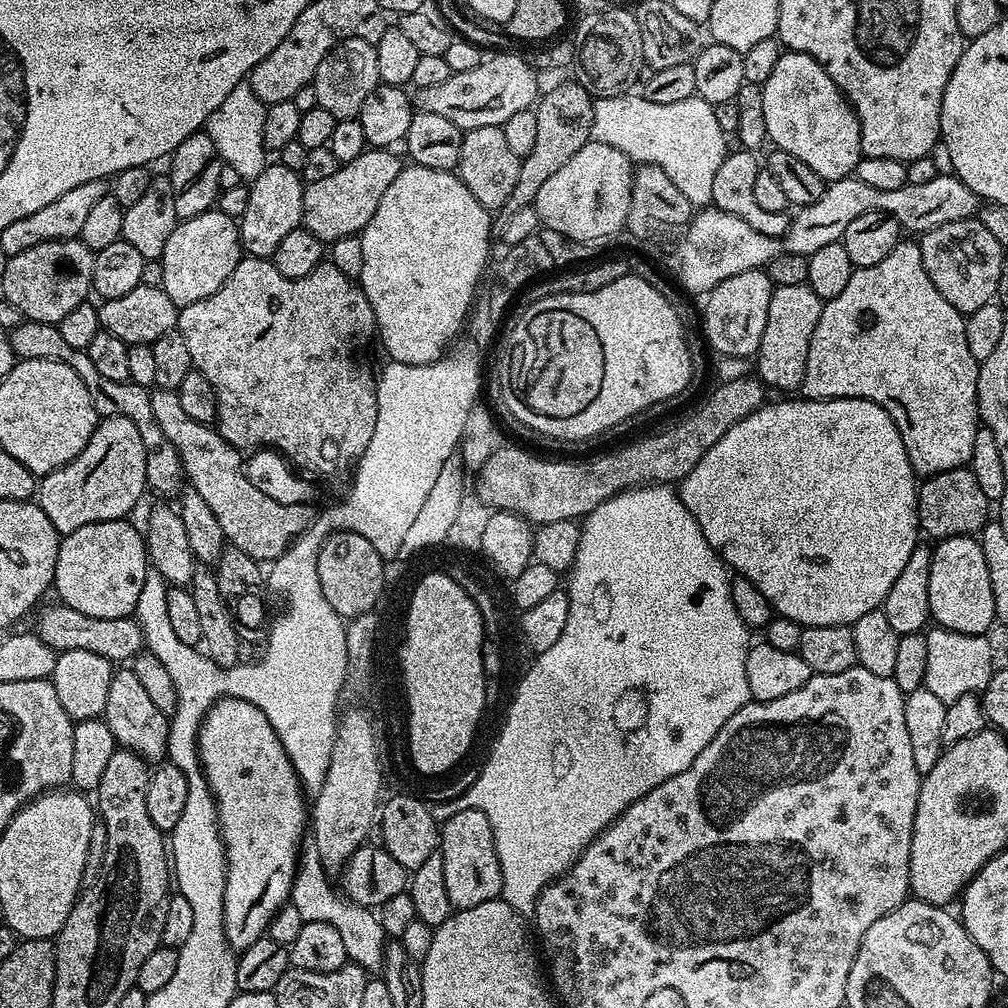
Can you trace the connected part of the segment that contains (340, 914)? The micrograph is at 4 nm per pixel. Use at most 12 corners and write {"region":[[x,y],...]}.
{"region":[[315,843],[298,857],[290,902],[304,920],[338,930],[349,961],[384,966],[379,915],[328,880]]}

